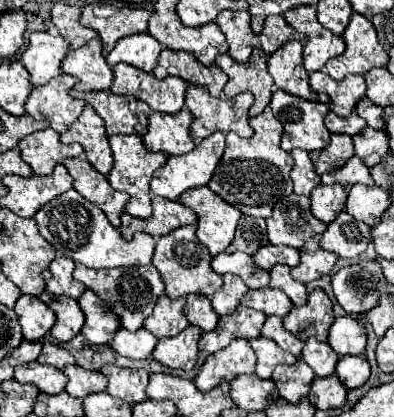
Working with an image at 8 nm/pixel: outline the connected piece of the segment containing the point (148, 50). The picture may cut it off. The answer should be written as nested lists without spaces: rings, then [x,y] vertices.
[[[136,33],[120,39],[116,47],[106,57],[108,65],[114,67],[116,63],[128,63],[142,71],[152,71],[156,67],[156,59],[162,51],[162,45],[148,33]]]

